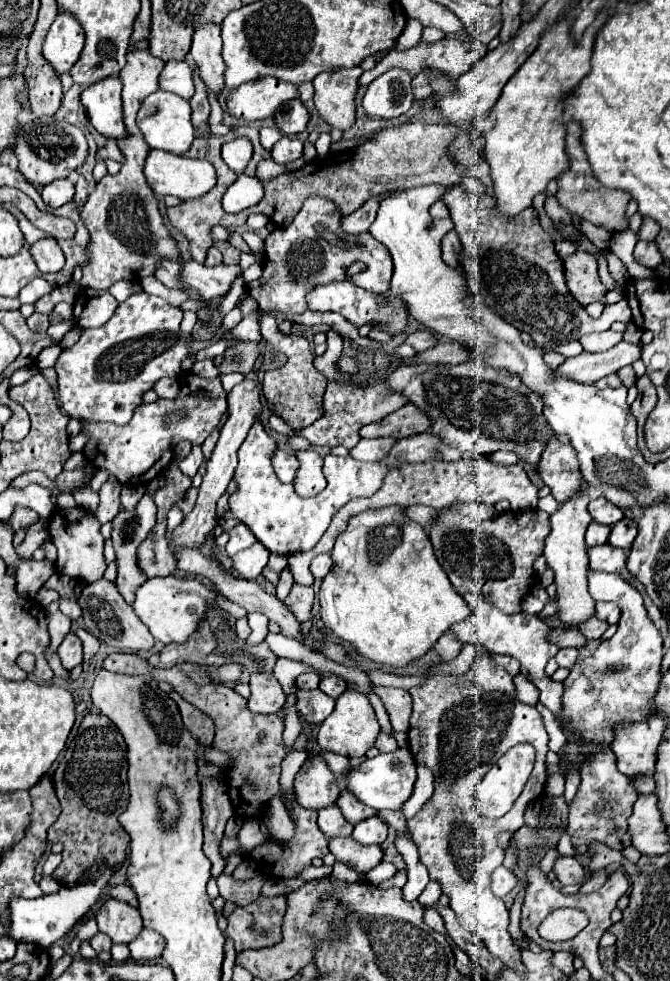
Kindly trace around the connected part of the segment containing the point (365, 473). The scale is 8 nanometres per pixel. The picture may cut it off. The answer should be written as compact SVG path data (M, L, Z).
M257 420L243 446L239 448L239 466L235 470L235 480L239 488L229 496L229 510L255 534L255 538L271 552L289 556L295 552L311 550L323 532L327 530L331 516L349 500L359 497L371 497L380 489L387 470L395 464L413 464L413 462L427 462L437 458L435 452L443 454L445 462L455 462L461 458L461 452L445 446L437 436L431 432L415 434L409 438L401 438L389 450L387 458L381 462L359 462L351 456L325 456L323 474L327 478L327 486L313 498L299 498L291 484L283 484L273 466L271 466L271 452L275 450L273 438L263 430L263 424Z

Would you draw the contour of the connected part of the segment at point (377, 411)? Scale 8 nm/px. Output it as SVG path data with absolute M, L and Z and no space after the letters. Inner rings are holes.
M329 330L325 344L327 344L325 354L315 358L315 368L329 380L325 396L323 396L323 416L319 420L315 420L311 426L297 430L297 434L303 438L307 438L313 446L329 446L331 448L331 446L341 444L345 448L353 448L361 440L361 436L359 436L361 426L371 424L371 422L379 422L387 414L399 410L401 406L407 404L407 398L401 396L401 394L391 392L383 384L373 384L367 390L355 390L355 388L351 388L347 382L343 382L341 378L337 378L337 370L335 370L335 362L339 360L341 350L343 350L341 336L337 332L333 332L333 330Z

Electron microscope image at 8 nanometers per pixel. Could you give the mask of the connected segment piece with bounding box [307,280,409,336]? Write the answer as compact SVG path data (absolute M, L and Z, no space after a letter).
M331 282L325 286L317 286L307 294L307 302L313 304L313 310L321 310L321 312L339 312L341 316L345 316L353 326L365 326L365 324L373 324L375 330L383 330L391 336L397 336L401 332L405 332L407 328L407 306L403 306L403 302L399 302L399 298L387 298L387 294L371 294L369 290L363 290L359 286L355 286L353 282Z

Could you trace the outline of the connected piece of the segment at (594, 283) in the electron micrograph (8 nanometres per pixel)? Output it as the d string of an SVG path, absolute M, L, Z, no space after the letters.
M577 250L565 260L565 279L569 292L583 306L599 301L605 296L606 288L601 284L597 260L589 252Z

